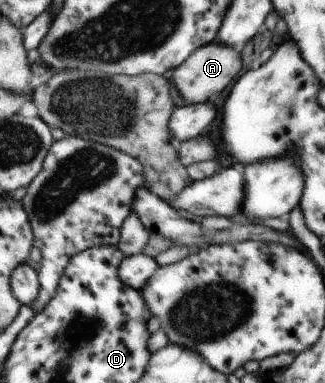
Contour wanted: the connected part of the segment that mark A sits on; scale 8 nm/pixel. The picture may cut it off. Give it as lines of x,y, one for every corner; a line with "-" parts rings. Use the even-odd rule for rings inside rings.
217,42
200,47
182,66
173,72
173,81
181,97
188,103
205,103
209,96
219,94
241,70
241,52
230,48
230,45

